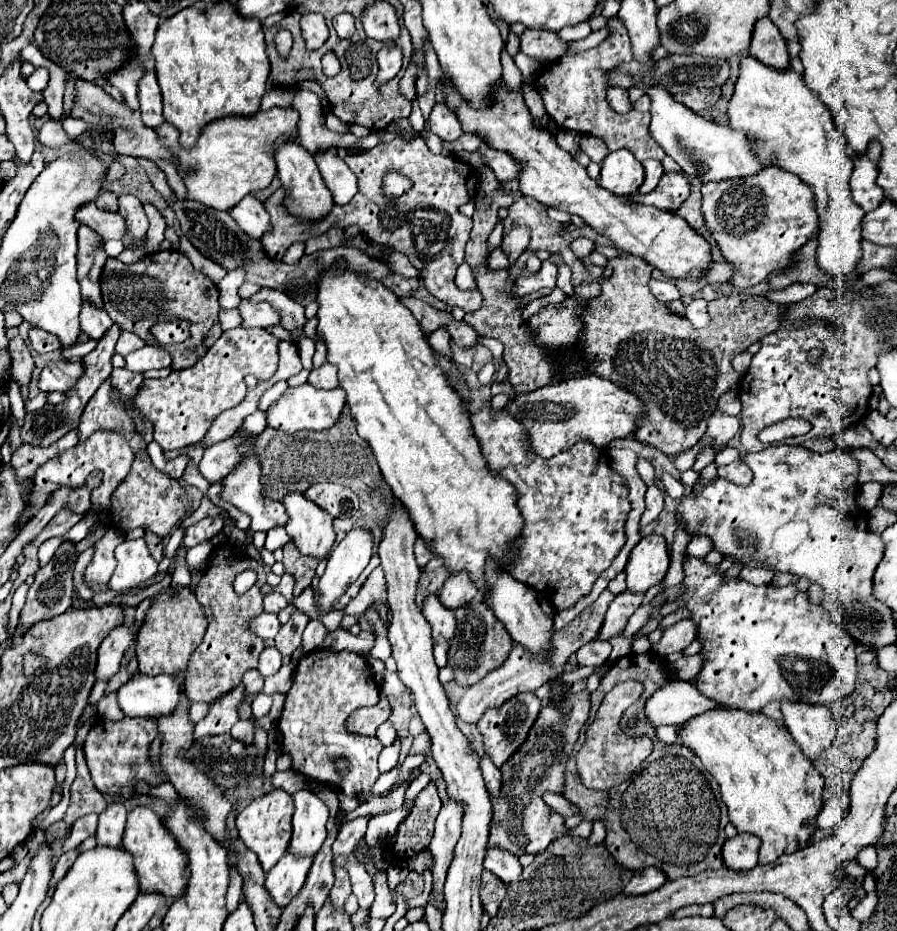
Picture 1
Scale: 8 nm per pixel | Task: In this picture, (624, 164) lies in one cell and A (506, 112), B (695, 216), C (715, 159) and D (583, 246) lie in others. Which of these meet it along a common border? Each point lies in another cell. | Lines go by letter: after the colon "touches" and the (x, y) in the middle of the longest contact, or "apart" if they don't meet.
A: touches (610, 190)
B: apart
C: apart
D: apart

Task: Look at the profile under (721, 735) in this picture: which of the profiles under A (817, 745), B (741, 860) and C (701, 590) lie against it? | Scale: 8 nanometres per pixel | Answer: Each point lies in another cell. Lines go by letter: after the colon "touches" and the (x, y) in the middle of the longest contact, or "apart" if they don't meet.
A: touches (799, 747)
B: touches (759, 839)
C: touches (741, 708)

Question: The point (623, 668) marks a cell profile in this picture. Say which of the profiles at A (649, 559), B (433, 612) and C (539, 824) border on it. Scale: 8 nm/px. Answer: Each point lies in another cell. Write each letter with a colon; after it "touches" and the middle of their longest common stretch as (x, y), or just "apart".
A: apart
B: apart
C: touches (589, 710)

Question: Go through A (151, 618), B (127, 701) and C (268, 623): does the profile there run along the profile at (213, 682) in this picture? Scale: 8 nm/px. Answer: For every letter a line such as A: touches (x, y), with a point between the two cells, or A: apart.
A: touches (203, 634)
B: touches (183, 685)
C: touches (253, 629)

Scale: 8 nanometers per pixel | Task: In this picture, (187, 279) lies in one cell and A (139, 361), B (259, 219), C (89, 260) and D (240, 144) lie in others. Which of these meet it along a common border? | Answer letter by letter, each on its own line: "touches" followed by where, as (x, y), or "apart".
A: touches (168, 354)
B: apart
C: touches (99, 280)
D: apart

